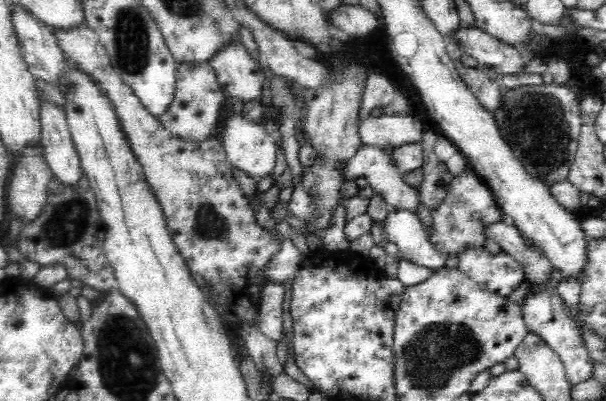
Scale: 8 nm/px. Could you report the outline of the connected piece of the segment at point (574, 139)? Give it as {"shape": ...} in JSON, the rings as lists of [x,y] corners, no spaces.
{"shape":[[[520,86],[509,89],[502,98],[494,119],[505,142],[533,177],[547,186],[568,178],[568,172],[578,151],[582,129],[579,98],[567,86]]]}

